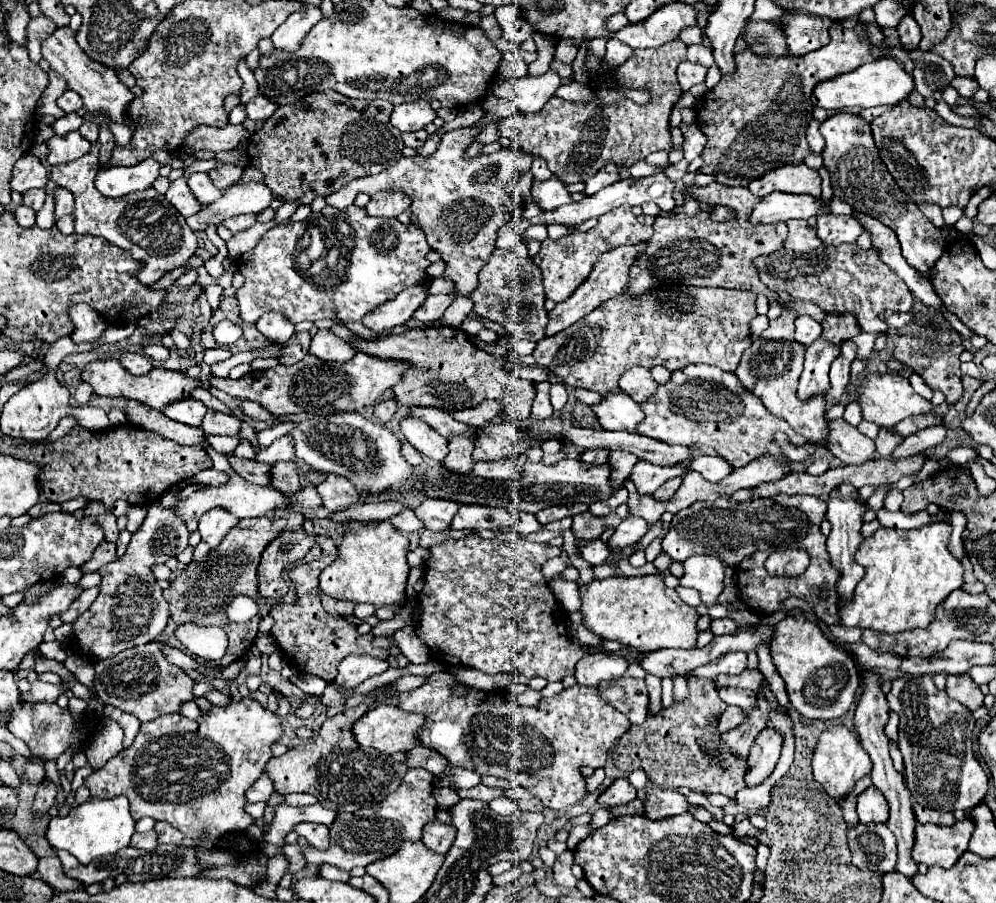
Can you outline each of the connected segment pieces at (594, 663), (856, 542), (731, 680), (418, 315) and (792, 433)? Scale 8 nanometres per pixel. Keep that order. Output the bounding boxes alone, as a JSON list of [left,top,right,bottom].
[[576,650,628,686],[826,484,866,598],[716,668,766,692],[414,294,452,324],[636,364,806,468]]

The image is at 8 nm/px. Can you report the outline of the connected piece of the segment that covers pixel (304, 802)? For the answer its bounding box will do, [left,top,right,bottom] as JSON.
[284,794,316,806]

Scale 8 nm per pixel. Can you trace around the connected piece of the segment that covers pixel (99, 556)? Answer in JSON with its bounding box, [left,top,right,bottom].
[82,542,116,574]

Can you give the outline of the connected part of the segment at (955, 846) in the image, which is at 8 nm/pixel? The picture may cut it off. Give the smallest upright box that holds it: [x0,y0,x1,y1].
[912,818,974,868]

